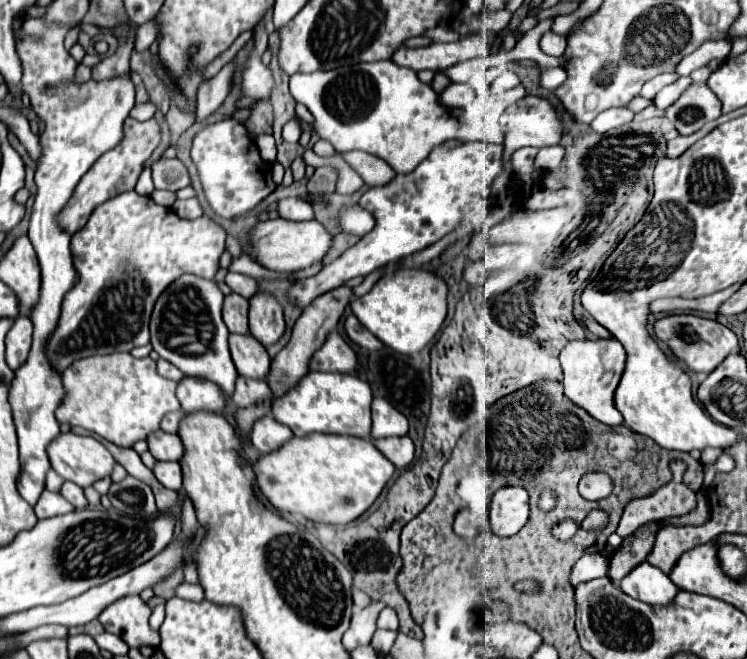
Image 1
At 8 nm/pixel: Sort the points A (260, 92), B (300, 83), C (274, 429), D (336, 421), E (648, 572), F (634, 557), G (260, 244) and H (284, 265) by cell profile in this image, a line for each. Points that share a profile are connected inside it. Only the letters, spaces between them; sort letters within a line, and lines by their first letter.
A
B
C
D
E
F
G H

